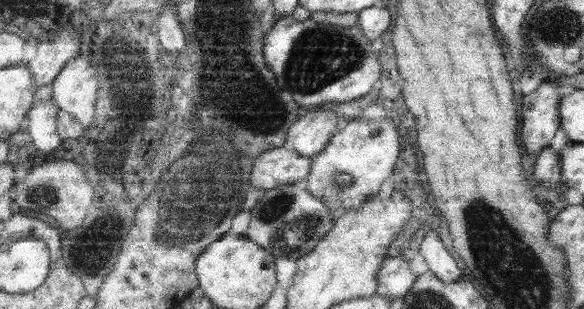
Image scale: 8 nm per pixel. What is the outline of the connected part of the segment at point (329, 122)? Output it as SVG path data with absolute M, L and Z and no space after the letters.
M330 111L306 113L294 121L286 135L286 146L296 150L302 157L318 155L328 143L338 117Z

